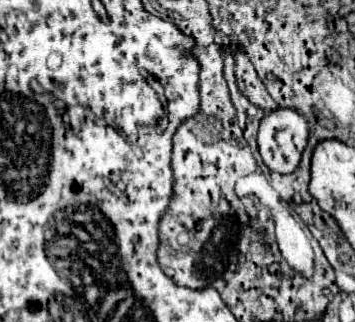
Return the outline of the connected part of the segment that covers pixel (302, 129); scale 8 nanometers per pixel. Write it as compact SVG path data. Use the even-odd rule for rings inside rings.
M275 109L259 123L259 153L263 163L277 173L291 173L307 147L309 123L295 109Z

